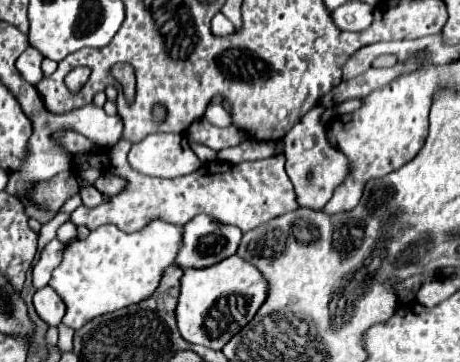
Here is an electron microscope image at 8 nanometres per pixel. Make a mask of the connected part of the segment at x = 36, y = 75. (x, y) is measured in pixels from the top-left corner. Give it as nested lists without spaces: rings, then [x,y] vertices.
[[[27,48],[19,58],[17,58],[17,70],[19,74],[31,82],[31,84],[39,84],[43,80],[43,70],[41,70],[41,60],[43,56],[35,50],[35,48]]]

